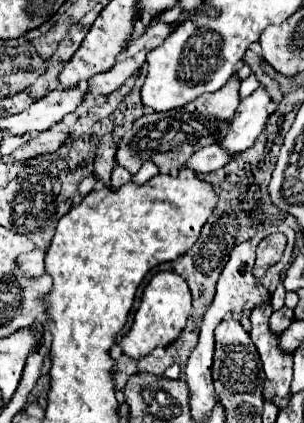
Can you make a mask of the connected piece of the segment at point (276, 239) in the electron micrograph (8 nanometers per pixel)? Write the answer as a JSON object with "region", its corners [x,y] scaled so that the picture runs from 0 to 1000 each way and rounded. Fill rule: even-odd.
{"region":[[[891,553],[872,567],[859,567],[859,577],[845,582],[845,619],[839,619],[839,634],[832,634],[832,648],[852,662],[865,657],[872,638],[924,610],[924,600],[938,591],[938,572],[944,567],[938,567],[931,553]]]}

